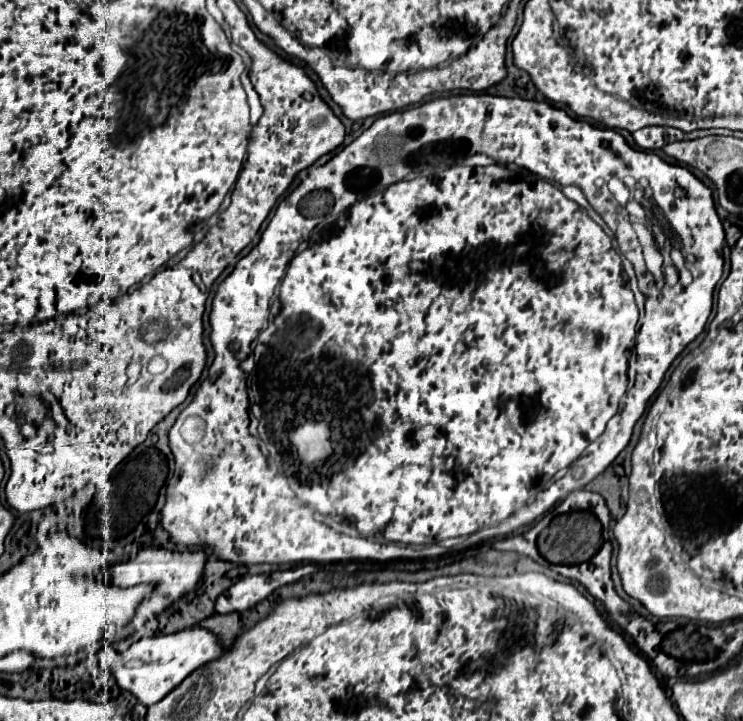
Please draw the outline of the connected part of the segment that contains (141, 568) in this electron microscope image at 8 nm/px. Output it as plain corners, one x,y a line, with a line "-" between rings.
151,546
151,548
145,548
143,552
139,552
129,562
107,566
103,570
103,576
123,588
135,586
141,582
157,582
155,592
149,594
149,600
139,606
137,616
135,616
135,618
147,618
145,614
153,614
153,612
159,614
167,606
171,606
173,602
177,602
183,594
191,592
201,582
203,572
205,572
205,564
207,564
207,554
203,550
183,550
181,552
181,550
167,550
161,546

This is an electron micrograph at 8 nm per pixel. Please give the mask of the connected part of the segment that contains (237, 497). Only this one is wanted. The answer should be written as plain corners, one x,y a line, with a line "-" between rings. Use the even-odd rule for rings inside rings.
457,94
457,96
451,96
451,98
433,98
433,100
429,100
429,102
425,102
425,104
421,104
421,106
417,106
417,108
409,108
409,110
403,110
403,112
393,112
393,114
385,114
385,116
381,116
381,118
377,118
377,120
375,120
375,122
373,122
373,124
371,124
371,128
367,128
367,130
365,130
365,132
363,132
363,134
361,134
361,136
359,136
359,138
357,138
357,140
353,140
353,142
351,142
351,144
349,144
349,146
345,146
345,148
343,148
343,150
341,150
341,152
339,152
339,154
335,154
335,156
333,156
333,158
331,158
331,160
329,160
329,162
325,162
325,164
323,164
323,166
317,166
317,168
311,168
311,170
309,170
309,172
307,172
307,176
305,176
305,178
303,178
303,180
301,180
301,184
299,184
299,186
297,186
297,188
295,188
295,190
293,190
293,192
291,192
291,194
289,194
289,196
287,196
287,198
285,198
285,200
283,200
283,202
281,202
281,204
279,204
279,206
277,206
277,212
275,212
275,214
273,214
273,218
271,218
271,222
269,222
269,226
267,226
267,228
265,228
265,232
263,232
263,234
261,234
261,240
259,240
259,244
257,244
257,246
255,246
255,248
253,248
253,250
251,250
251,252
249,252
249,254
247,254
247,256
243,256
243,258
241,258
241,260
239,260
239,262
237,262
237,266
235,266
235,268
233,268
233,272
231,272
231,274
229,274
229,276
227,276
227,278
225,278
225,280
223,280
223,282
221,282
221,284
219,284
219,288
217,288
217,294
215,294
215,298
213,298
213,310
211,310
211,320
209,320
209,324
211,324
211,344
213,344
213,350
215,350
215,360
213,360
213,364
211,364
211,368
209,368
209,376
207,376
207,378
205,378
205,380
203,380
203,382
201,382
201,384
199,384
199,388
197,388
197,392
195,392
195,396
193,396
193,400
191,400
191,404
189,404
189,406
187,406
187,408
183,408
183,412
181,412
181,414
179,414
179,416
177,416
177,420
175,420
175,424
173,424
173,428
171,428
171,430
169,430
169,446
171,446
171,450
173,450
173,454
175,454
175,474
173,474
173,478
171,478
171,480
169,480
169,486
167,486
167,502
165,502
165,506
163,506
163,510
161,510
161,514
163,514
163,520
161,520
161,522
163,522
163,528
165,528
165,530
167,530
167,532
169,532
169,534
171,534
171,540
173,540
173,542
175,542
175,544
181,544
181,546
211,546
211,548
213,548
213,550
215,550
215,554
217,554
217,556
219,556
219,558
221,558
221,560
229,560
229,562
241,562
241,564
261,564
261,562
267,562
267,564
285,564
285,562
301,562
301,560
307,560
307,562
339,562
339,561
351,561
351,560
376,560
376,561
379,561
379,562
390,562
390,561
395,561
395,560
399,560
399,559
400,559
400,560
406,560
406,558
408,558
408,559
410,559
410,560
422,560
422,559
424,559
424,557
425,557
425,558
427,558
427,559
430,559
430,558
437,558
437,557
442,557
442,556
448,556
448,555
451,555
451,554
456,554
456,553
459,553
459,552
462,552
462,551
465,551
465,550
467,550
467,549
469,549
469,548
472,548
472,547
475,547
475,546
478,546
478,545
479,545
479,544
481,544
481,543
483,543
483,542
485,542
485,541
488,541
488,540
491,540
491,539
494,539
494,538
497,538
497,537
503,537
503,536
505,536
505,535
509,535
509,534
511,534
511,533
512,533
512,532
515,532
515,530
519,530
519,528
523,528
523,526
527,526
527,524
531,524
531,523
533,523
533,522
535,522
535,521
536,521
536,520
537,520
537,519
539,519
539,518
540,518
540,517
541,517
541,516
542,516
542,515
543,515
543,514
545,514
545,513
546,513
546,512
548,512
548,511
550,511
550,510
551,510
551,509
552,509
552,508
553,508
553,507
555,507
555,505
556,505
556,504
557,504
557,503
559,503
559,502
561,502
561,501
562,501
562,500
564,500
564,499
565,499
565,498
566,498
566,497
567,497
567,496
568,496
568,495
569,495
569,492
571,492
571,490
577,490
577,488
583,488
583,486
587,486
587,484
589,484
589,482
591,482
591,480
593,480
593,478
595,478
595,476
599,476
599,474
601,474
601,472
603,472
603,470
605,470
605,468
607,468
607,466
609,466
609,464
611,464
611,462
613,462
613,460
615,460
615,458
617,458
617,456
619,456
619,452
621,452
621,450
623,450
623,448
625,448
625,446
627,446
627,444
629,444
629,440
631,440
631,432
633,432
633,426
635,426
635,422
637,422
637,420
639,420
639,418
641,418
641,416
643,416
643,412
645,412
645,408
647,408
647,404
649,404
649,398
651,398
651,396
653,396
653,394
655,394
655,390
657,390
657,388
659,388
659,386
661,386
661,382
663,382
663,378
665,378
665,372
667,372
667,368
669,368
669,366
671,366
671,362
673,362
673,360
675,360
675,358
677,358
677,356
679,356
679,354
681,354
681,352
683,352
683,348
685,348
685,346
687,346
687,344
689,344
689,342
691,342
691,340
695,340
695,338
697,338
697,336
699,336
699,334
701,334
701,332
703,332
703,328
705,328
705,324
707,324
707,318
709,318
709,314
711,314
711,306
713,306
713,290
715,290
715,286
717,286
717,282
719,282
719,278
721,278
721,274
723,274
723,264
724,264
724,260
723,260
723,247
724,247
724,246
725,246
725,232
724,232
724,229
723,229
723,224
721,224
721,220
719,220
719,216
717,216
717,212
715,212
715,204
713,204
713,198
711,198
711,190
709,190
709,188
707,188
707,186
705,186
705,184
703,184
703,182
701,182
701,180
699,180
699,178
697,178
697,176
695,176
695,174
691,174
691,172
689,172
689,170
687,170
687,168
683,168
683,166
679,166
679,164
669,164
669,162
665,162
665,160
661,160
661,158
659,158
659,156
657,156
657,154
653,154
653,152
643,152
643,150
633,150
633,148
631,148
631,146
629,146
629,144
627,144
627,142
625,142
625,138
623,138
623,136
621,136
621,134
619,134
619,132
615,132
615,130
609,130
609,128
605,128
605,130
601,130
601,128
595,128
595,126
591,126
591,124
589,124
589,122
583,122
583,120
575,120
575,118
571,118
571,116
569,116
569,114
565,114
565,110
559,110
559,108
553,108
553,106
551,106
551,104
547,104
547,102
535,102
535,100
525,100
525,98
505,98
505,96
491,96
491,94
-
479,152
483,152
483,154
487,154
487,156
489,156
489,158
493,158
493,160
495,160
495,162
499,162
499,164
493,164
493,166
475,166
475,168
469,168
469,166
465,166
465,164
457,164
457,162
459,162
459,160
463,160
463,158
465,158
465,156
473,156
473,154
479,154
-
509,162
511,162
511,164
516,164
516,165
517,165
517,166
523,166
523,168
527,168
527,170
531,170
531,172
535,172
535,174
539,174
539,176
543,176
543,178
547,178
547,180
543,180
543,178
539,178
539,176
535,176
535,178
525,178
525,176
521,176
521,174
513,174
513,172
511,172
511,170
509,170
509,168
507,168
507,164
509,164
-
427,168
437,168
437,170
441,170
441,172
437,172
437,174
431,174
431,176
427,176
-
628,176
630,176
630,177
633,177
633,178
635,178
635,176
645,176
645,178
647,178
647,180
649,180
649,186
651,186
651,188
653,188
653,198
655,198
655,200
657,200
657,206
659,206
659,208
661,208
661,210
665,210
665,216
667,216
667,220
668,220
668,222
669,222
669,224
670,224
670,227
671,227
671,228
673,228
673,231
675,231
675,232
677,232
677,234
679,234
679,236
681,236
681,240
683,240
683,246
685,246
685,250
687,250
687,252
689,252
689,254
693,254
693,256
695,256
695,260
693,260
693,262
691,262
691,264
687,264
687,268
689,268
689,272
691,272
691,274
693,274
693,282
691,282
691,284
689,284
689,286
685,286
685,288
683,288
683,286
673,286
673,287
671,287
671,288
669,288
669,287
667,287
667,288
666,288
666,289
665,289
665,290
664,290
664,292
663,292
663,295
666,295
666,296
667,296
667,297
666,297
666,298
663,298
663,302
659,302
659,300
657,300
657,288
655,288
655,282
653,282
653,274
651,274
651,272
649,272
649,270
647,270
647,268
645,268
645,261
644,261
644,258
643,258
643,253
642,253
642,248
641,248
641,246
639,246
639,240
637,240
637,234
635,234
635,230
633,230
633,226
631,226
631,222
629,222
629,220
627,220
627,218
625,218
625,216
623,216
623,212
619,212
619,208
617,208
617,206
615,206
615,202
613,202
613,196
611,196
611,192
609,192
609,190
607,190
607,182
609,182
609,180
611,180
611,178
617,178
617,179
619,179
619,180
622,180
622,181
623,181
623,180
624,180
624,178
626,178
626,177
628,177
-
557,184
559,184
559,186
567,186
567,184
575,184
575,186
579,186
579,188
581,188
581,190
583,190
583,194
585,194
585,196
587,196
587,200
589,200
589,204
591,204
591,206
595,206
595,210
597,210
597,212
599,212
599,214
601,214
601,216
603,216
603,220
605,220
605,224
607,224
607,226
609,226
609,228
611,228
611,230
613,230
613,234
615,234
615,238
617,238
617,244
619,244
619,248
621,248
621,252
623,252
623,254
625,254
625,258
627,258
627,260
631,260
631,264
633,264
633,266
635,266
635,272
637,272
637,280
639,280
639,288
641,288
641,292
643,292
643,294
645,294
645,296
647,296
647,300
645,300
645,318
643,318
643,324
641,324
641,328
639,328
639,332
637,332
637,348
635,348
635,362
634,362
634,363
633,363
633,364
635,364
635,365
633,365
633,367
632,367
632,369
633,369
633,370
634,370
634,373
635,373
635,369
636,369
636,376
635,376
635,383
634,383
634,384
633,384
633,388
631,388
631,390
627,390
627,384
628,384
628,378
627,378
627,364
629,364
629,356
631,356
631,348
633,348
633,340
635,340
635,330
637,330
637,320
639,320
639,310
637,310
637,304
635,304
635,298
633,298
633,292
631,292
631,288
629,288
629,282
627,282
627,276
625,276
625,274
623,274
623,266
621,266
621,256
619,256
619,254
617,254
617,252
615,252
615,250
613,250
613,242
611,242
611,238
609,238
609,236
607,236
607,234
605,234
605,232
603,232
603,228
601,228
601,226
599,226
599,224
595,224
595,222
593,222
593,220
591,220
591,218
589,218
589,216
587,216
587,210
585,210
585,208
581,208
581,206
579,206
579,204
575,204
575,202
573,202
573,200
569,200
569,198
565,198
565,194
563,194
563,192
561,192
561,188
559,188
559,186
557,186
-
313,202
327,202
327,214
329,214
329,212
335,212
335,214
339,214
339,212
341,212
341,214
339,214
339,216
337,216
337,220
333,220
333,222
331,222
331,224
319,224
319,228
313,228
313,226
315,226
315,224
313,224
313,220
309,220
309,218
305,218
305,216
303,216
303,214
319,214
319,212
317,212
317,206
313,206
-
303,240
305,240
305,242
307,242
307,248
305,248
305,250
301,250
301,252
299,252
299,254
297,254
297,258
293,258
293,256
295,256
295,250
297,250
297,246
299,246
299,244
301,244
301,242
303,242
-
279,282
281,282
281,286
279,286
279,302
281,302
281,308
279,308
279,314
277,314
277,316
275,316
275,318
273,318
273,326
275,326
275,328
271,328
271,334
263,334
263,336
265,336
265,338
263,338
263,340
261,340
261,342
259,342
259,346
257,346
257,350
255,350
255,368
253,368
253,370
251,370
251,372
249,372
249,374
247,374
247,382
245,382
245,372
243,372
243,370
241,370
241,366
239,366
239,364
241,364
241,362
243,362
243,360
245,360
245,358
247,358
247,356
249,356
249,355
250,355
250,354
251,354
251,353
252,353
252,349
251,349
251,342
253,342
253,340
255,340
255,338
257,338
257,334
259,334
259,330
261,330
261,328
265,328
265,326
267,326
267,322
269,322
269,302
271,302
271,299
272,299
272,298
273,298
273,296
274,296
274,294
275,294
275,292
276,292
276,290
277,290
277,289
276,289
276,288
277,288
277,284
279,284
-
247,410
251,410
251,414
253,414
253,416
261,416
261,418
259,418
259,430
257,430
257,436
253,436
253,434
251,434
251,430
249,430
249,416
247,416
247,414
249,414
249,412
247,412
-
283,416
285,416
285,418
297,418
297,426
299,426
299,428
301,428
301,430
299,430
299,432
301,432
301,436
299,436
299,434
297,434
297,432
295,432
295,430
293,430
293,422
285,422
285,420
283,420
-
194,435
197,435
197,436
199,436
199,442
196,442
196,440
195,440
195,442
194,442
194,437
193,437
193,436
194,436
-
257,440
259,440
259,442
261,442
261,440
263,440
263,442
265,442
265,446
267,446
267,450
269,450
269,456
267,456
267,458
269,458
269,460
273,460
273,466
275,466
275,468
279,468
279,470
283,470
283,472
287,472
287,476
286,476
286,475
284,475
284,474
283,474
283,473
280,473
280,471
278,471
278,472
277,472
277,473
276,473
276,474
275,474
275,473
274,473
274,468
269,468
269,462
267,462
267,458
265,458
265,456
263,456
263,452
261,452
261,448
259,448
259,444
257,444
-
290,484
295,484
295,486
297,486
297,494
299,494
299,498
301,498
301,500
303,500
303,502
301,502
301,500
299,500
299,498
297,498
297,494
295,494
295,492
293,492
293,489
292,489
292,488
291,488
291,486
290,486

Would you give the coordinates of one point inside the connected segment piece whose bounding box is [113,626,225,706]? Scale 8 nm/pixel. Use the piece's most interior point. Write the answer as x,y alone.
151,668

